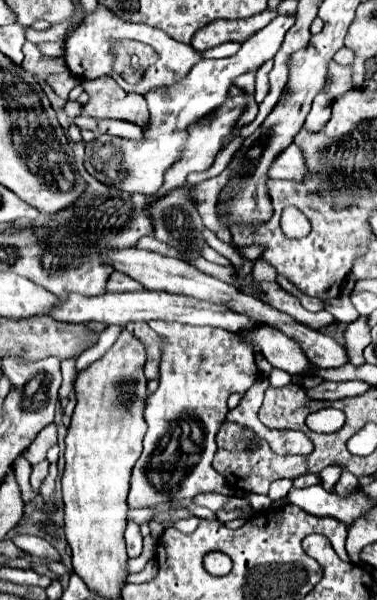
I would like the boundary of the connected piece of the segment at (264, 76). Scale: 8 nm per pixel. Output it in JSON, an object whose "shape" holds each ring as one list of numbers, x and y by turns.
{"shape":[[269,61,269,63,265,63,259,71,256,72,255,79,255,100,257,103,261,103,269,90,269,71,271,71,271,67,273,67,273,63]]}

